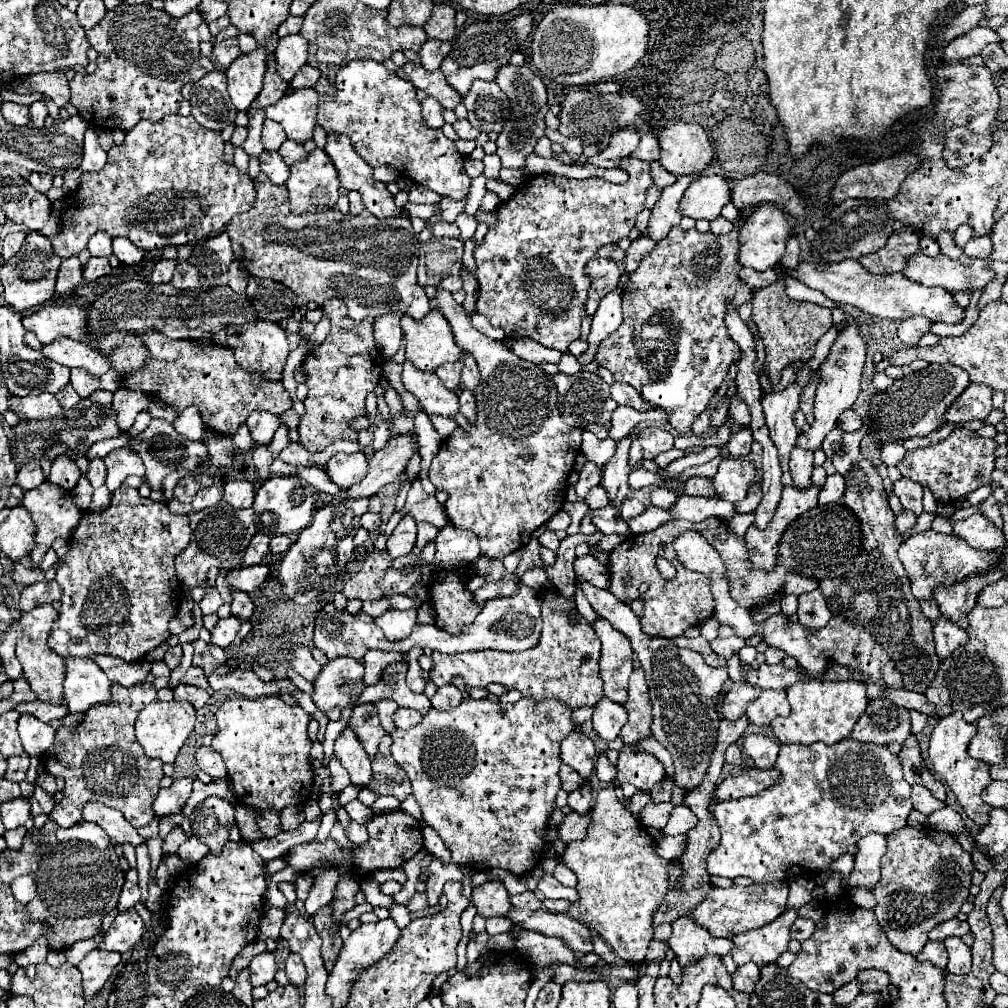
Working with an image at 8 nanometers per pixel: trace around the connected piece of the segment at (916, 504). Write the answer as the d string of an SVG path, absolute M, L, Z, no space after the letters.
M899 479L893 483L893 491L895 495L899 497L901 505L909 511L913 511L915 515L921 515L923 513L923 507L921 507L921 499L923 499L923 487L911 479Z

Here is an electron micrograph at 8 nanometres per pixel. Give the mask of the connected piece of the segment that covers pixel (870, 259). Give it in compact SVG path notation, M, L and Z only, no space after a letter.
M901 227L899 231L895 231L889 237L889 241L883 249L879 249L871 255L863 255L859 259L859 263L869 273L889 275L889 273L903 271L905 261L919 251L921 251L919 249L919 231L911 229L911 227Z

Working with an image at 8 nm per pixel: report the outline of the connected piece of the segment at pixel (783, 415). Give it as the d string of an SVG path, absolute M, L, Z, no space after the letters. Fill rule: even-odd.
M811 369L799 371L799 381L795 385L789 385L781 393L771 393L763 397L763 411L765 411L765 419L769 427L769 437L779 451L779 463L783 469L783 477L781 477L783 485L791 485L791 473L789 473L787 463L799 435L799 429L793 423L793 413L799 409L799 393L803 391L811 375L813 375Z

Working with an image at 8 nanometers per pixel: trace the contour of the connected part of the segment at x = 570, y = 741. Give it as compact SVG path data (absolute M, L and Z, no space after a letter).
M573 731L569 737L561 743L561 759L573 767L581 777L589 777L593 773L595 765L595 745L583 731Z

